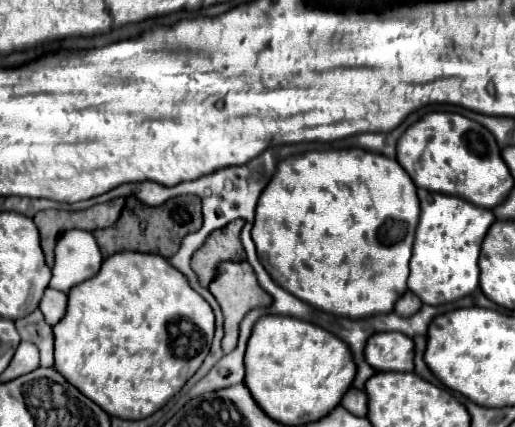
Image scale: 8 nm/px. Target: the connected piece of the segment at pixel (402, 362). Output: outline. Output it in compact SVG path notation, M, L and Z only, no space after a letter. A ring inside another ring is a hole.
M377 333L365 343L365 361L375 371L413 371L413 341L403 333Z

